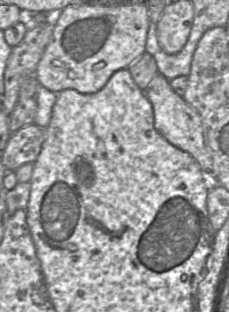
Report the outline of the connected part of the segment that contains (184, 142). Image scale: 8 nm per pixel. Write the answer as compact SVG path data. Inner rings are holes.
M157 73L148 85L145 94L152 104L155 129L172 145L188 152L200 165L205 173L211 174L212 157L203 132L202 119L199 113L182 97L174 92L169 80Z

